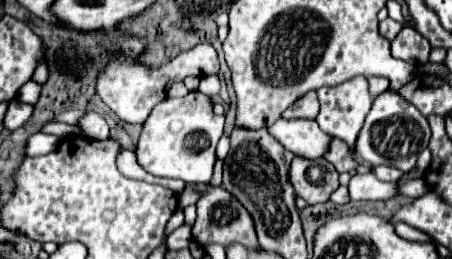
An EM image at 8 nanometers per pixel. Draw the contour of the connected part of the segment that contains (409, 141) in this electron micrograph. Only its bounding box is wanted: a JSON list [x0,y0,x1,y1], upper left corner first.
[356,90,430,172]

